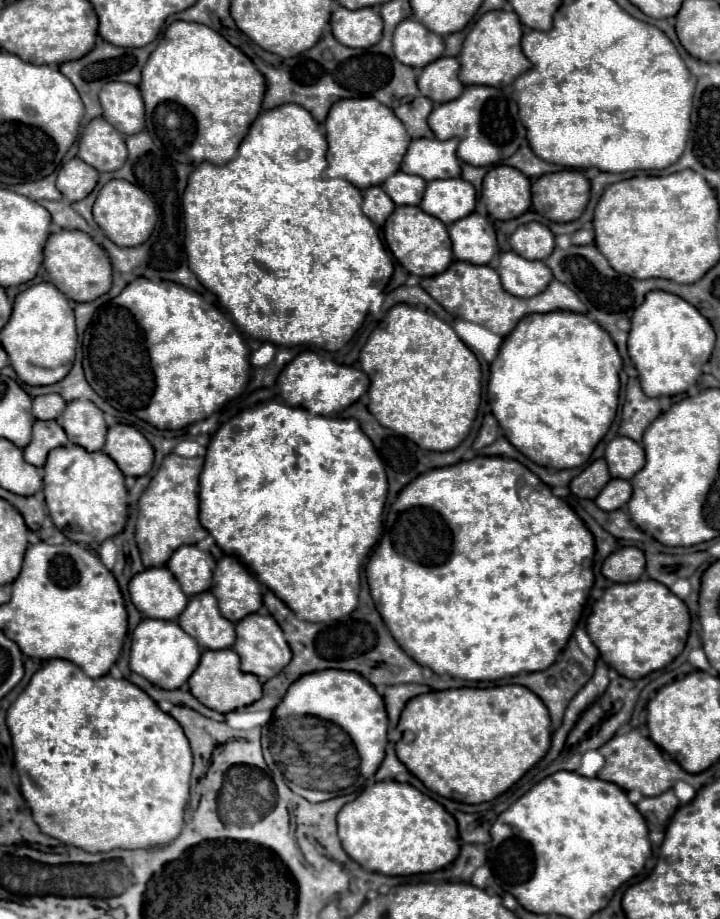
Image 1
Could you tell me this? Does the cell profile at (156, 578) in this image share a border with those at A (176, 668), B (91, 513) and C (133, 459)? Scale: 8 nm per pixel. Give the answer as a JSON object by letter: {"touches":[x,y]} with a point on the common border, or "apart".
{"A":{"touches":[160,619]},"B":"apart","C":"apart"}

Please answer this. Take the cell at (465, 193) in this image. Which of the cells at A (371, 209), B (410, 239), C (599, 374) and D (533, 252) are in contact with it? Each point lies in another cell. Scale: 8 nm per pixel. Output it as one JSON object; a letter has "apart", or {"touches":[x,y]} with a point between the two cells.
{"A":"apart","B":{"touches":[432,216]},"C":"apart","D":"apart"}

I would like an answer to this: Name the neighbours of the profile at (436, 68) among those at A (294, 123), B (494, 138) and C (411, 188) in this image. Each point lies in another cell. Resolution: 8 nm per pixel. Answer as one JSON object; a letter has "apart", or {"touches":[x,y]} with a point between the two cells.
{"A":"apart","B":{"touches":[453,99]},"C":"apart"}

